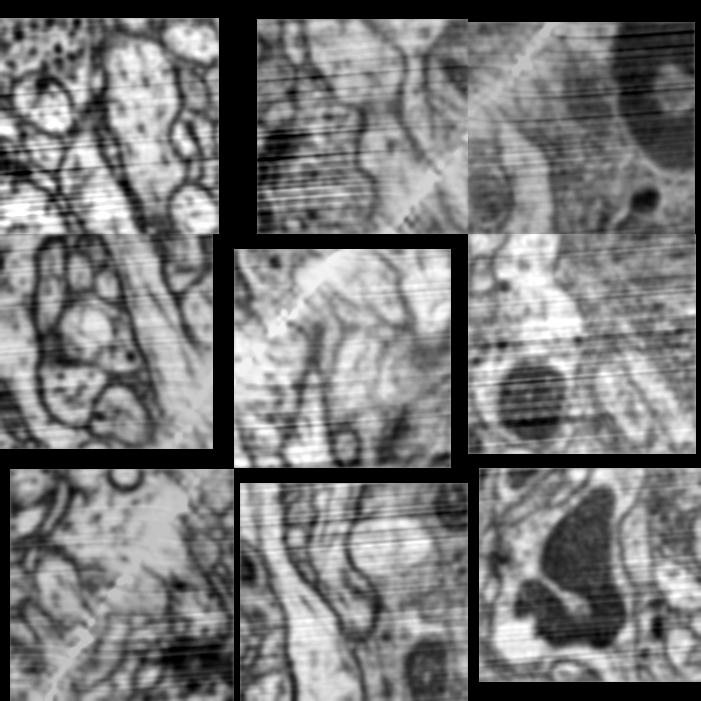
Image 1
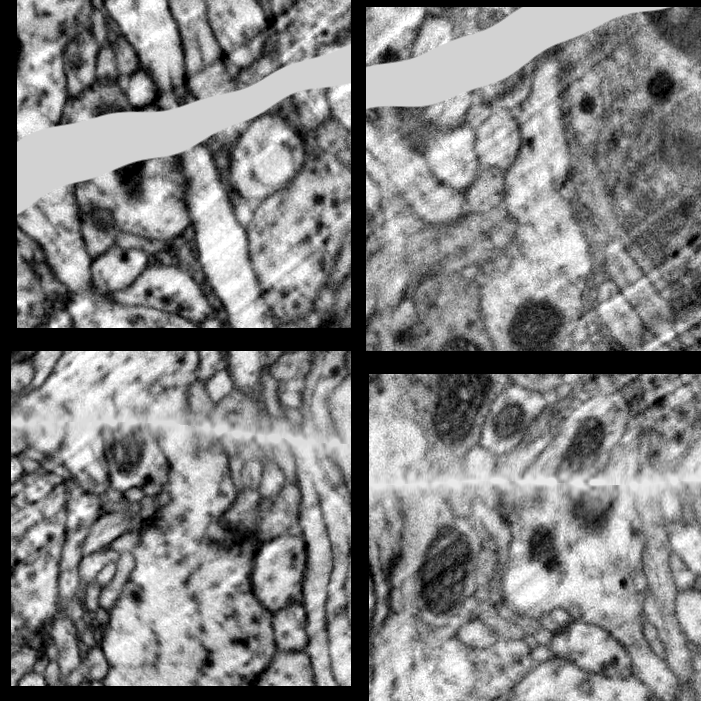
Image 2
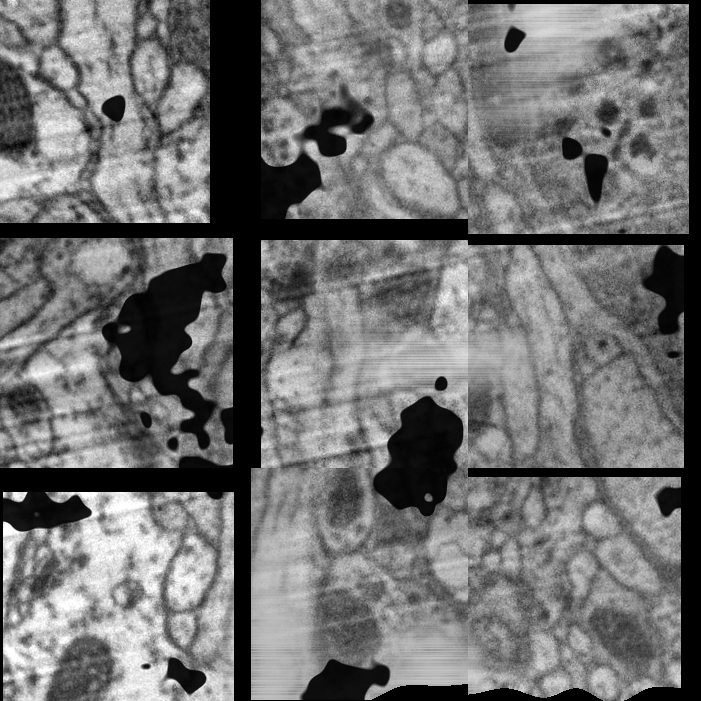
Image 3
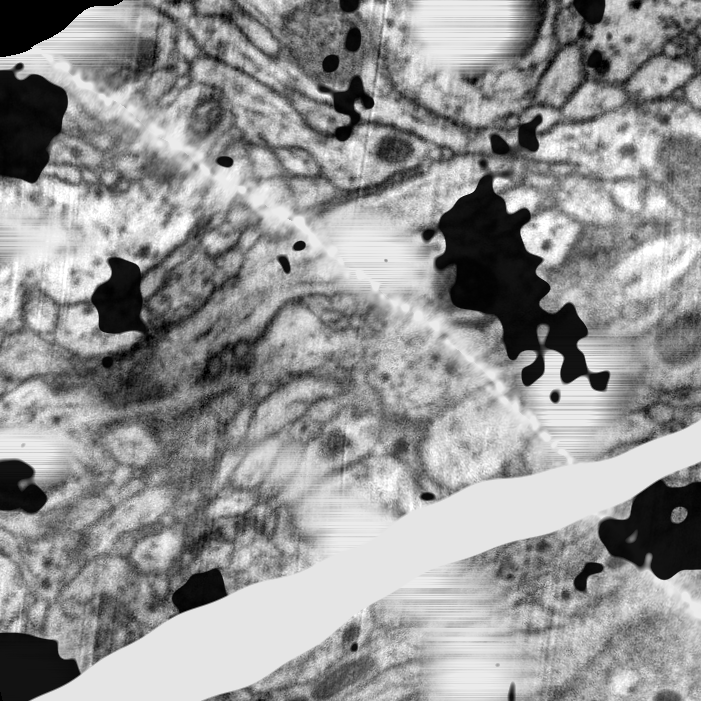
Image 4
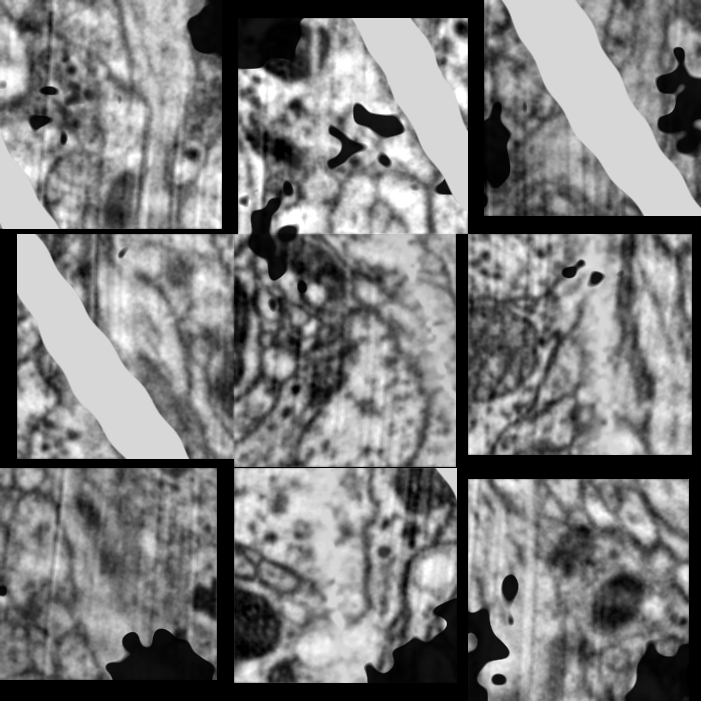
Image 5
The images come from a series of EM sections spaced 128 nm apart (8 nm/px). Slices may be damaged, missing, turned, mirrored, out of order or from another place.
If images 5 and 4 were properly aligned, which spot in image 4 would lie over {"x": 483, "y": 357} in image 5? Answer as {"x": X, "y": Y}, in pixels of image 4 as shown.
{"x": 320, "y": 44}

